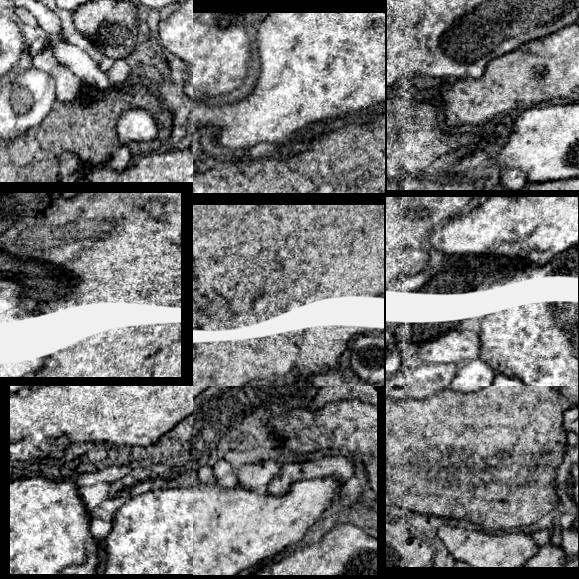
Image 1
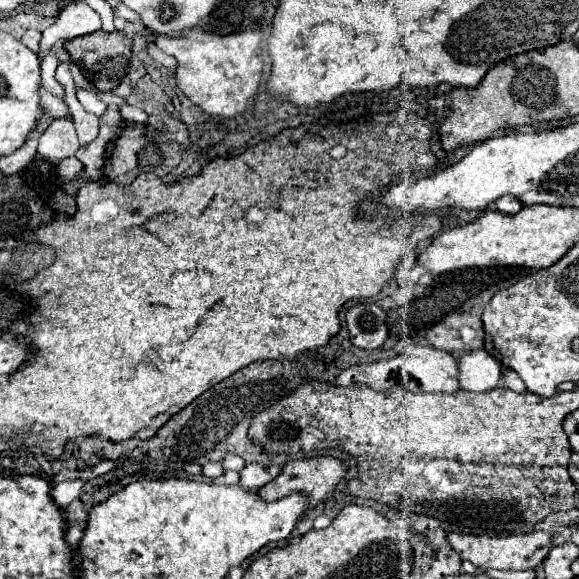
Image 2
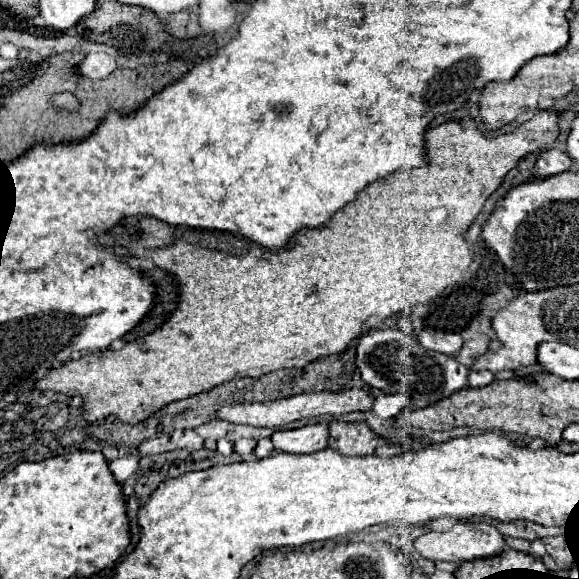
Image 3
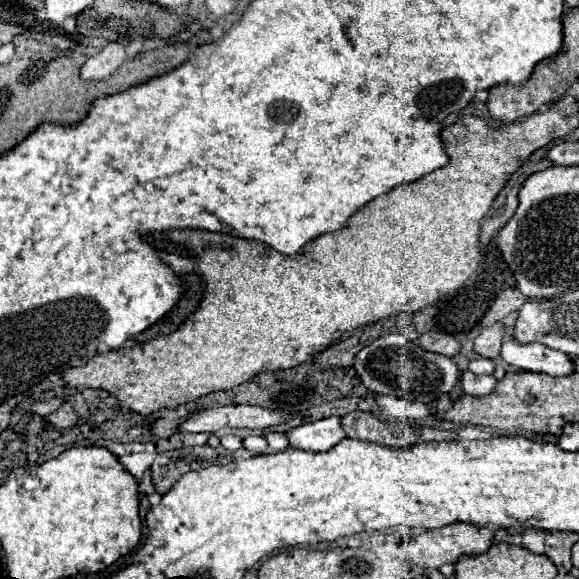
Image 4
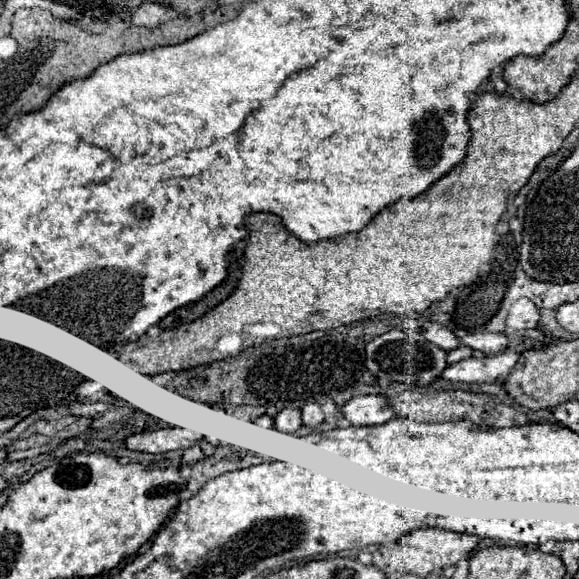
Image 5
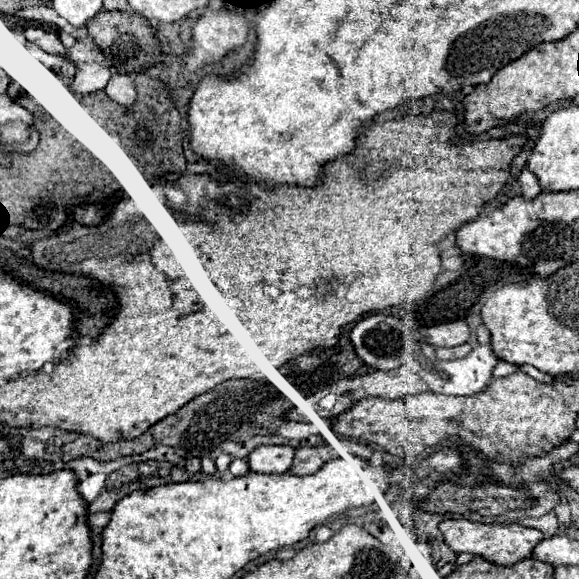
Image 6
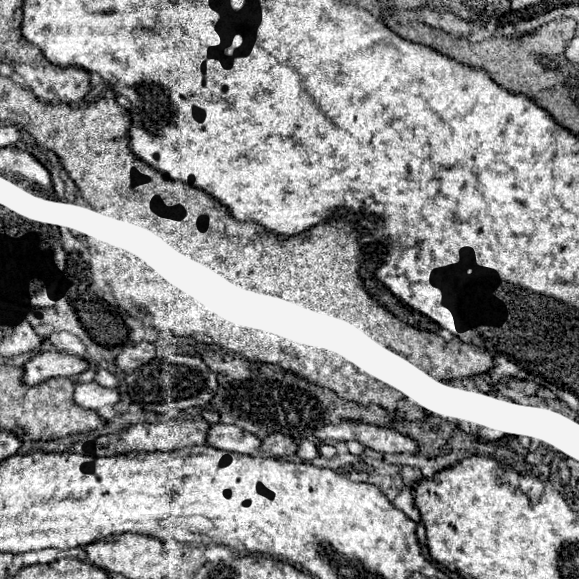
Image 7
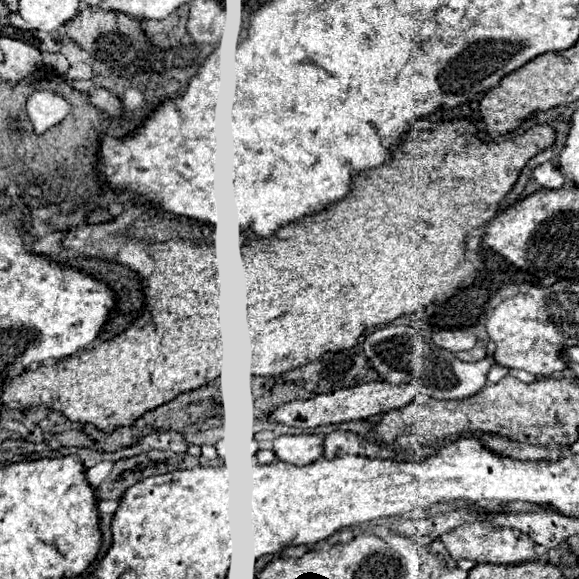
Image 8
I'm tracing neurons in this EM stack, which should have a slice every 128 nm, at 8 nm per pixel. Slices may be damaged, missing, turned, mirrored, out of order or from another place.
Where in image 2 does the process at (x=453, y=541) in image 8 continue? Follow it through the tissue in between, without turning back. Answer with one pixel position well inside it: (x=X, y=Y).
(x=522, y=552)

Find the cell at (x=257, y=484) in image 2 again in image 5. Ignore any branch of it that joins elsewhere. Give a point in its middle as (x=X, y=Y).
(x=367, y=410)

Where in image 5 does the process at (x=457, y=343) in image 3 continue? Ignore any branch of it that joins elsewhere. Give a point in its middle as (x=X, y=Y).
(x=441, y=336)

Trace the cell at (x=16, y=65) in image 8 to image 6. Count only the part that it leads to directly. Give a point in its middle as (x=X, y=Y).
(x=46, y=40)

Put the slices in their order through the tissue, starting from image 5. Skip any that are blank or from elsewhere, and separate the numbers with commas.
5, 7, 4, 3, 8, 6, 1, 2

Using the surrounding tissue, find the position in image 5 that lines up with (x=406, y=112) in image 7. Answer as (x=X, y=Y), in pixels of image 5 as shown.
(x=180, y=119)

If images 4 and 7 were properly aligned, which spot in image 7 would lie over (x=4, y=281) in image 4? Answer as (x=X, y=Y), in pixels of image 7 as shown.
(x=578, y=272)

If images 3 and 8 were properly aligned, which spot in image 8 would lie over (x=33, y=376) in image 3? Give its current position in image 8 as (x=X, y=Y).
(x=26, y=376)

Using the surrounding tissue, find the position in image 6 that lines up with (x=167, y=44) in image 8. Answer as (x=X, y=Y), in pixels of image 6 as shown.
(x=181, y=40)

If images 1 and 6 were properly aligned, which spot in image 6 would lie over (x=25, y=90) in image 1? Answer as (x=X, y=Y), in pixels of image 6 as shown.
(x=17, y=123)

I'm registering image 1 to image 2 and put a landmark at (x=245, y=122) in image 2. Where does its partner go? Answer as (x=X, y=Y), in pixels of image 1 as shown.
(x=242, y=123)

